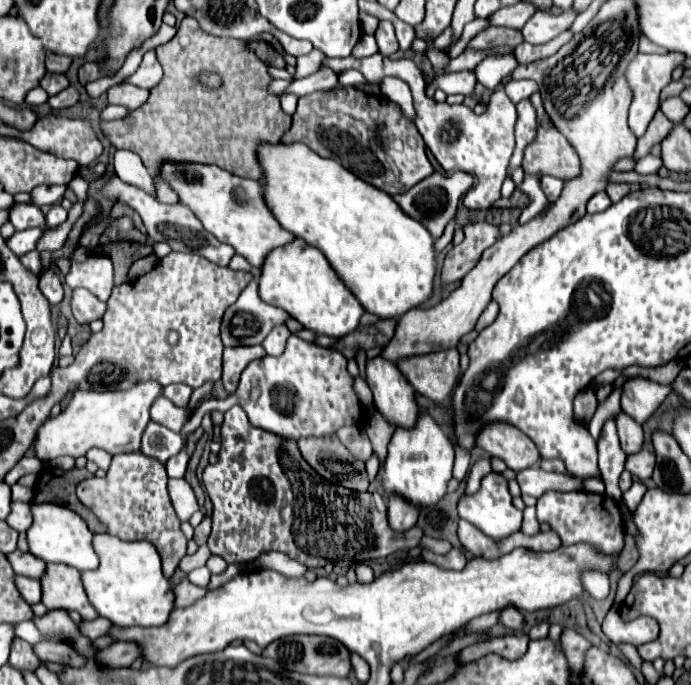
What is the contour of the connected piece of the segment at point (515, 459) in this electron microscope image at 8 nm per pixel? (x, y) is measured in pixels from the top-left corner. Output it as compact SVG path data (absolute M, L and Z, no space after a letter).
M488 422L476 434L476 444L490 456L498 456L514 472L526 470L540 462L536 444L508 422Z

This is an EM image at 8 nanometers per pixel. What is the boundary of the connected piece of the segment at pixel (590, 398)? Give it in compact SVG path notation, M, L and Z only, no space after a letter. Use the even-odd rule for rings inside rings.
M584 388L576 398L574 398L574 416L578 422L588 424L588 420L594 416L596 412L596 394L592 388Z

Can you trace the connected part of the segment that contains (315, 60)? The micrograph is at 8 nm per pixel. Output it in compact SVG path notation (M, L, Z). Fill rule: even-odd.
M312 50L312 52L306 54L306 56L300 56L300 58L298 58L298 68L296 68L296 76L294 76L294 78L304 78L304 76L316 72L316 70L322 66L324 60L326 60L326 56L320 54L318 50Z

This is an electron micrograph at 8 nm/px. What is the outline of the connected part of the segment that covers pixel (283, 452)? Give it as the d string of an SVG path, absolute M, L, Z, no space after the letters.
M236 406L224 414L222 450L218 454L218 464L206 466L202 482L214 504L208 548L212 550L212 554L222 556L228 564L252 562L264 550L278 550L308 568L318 568L336 560L358 564L366 560L384 558L398 550L420 546L420 528L414 526L410 532L398 534L388 526L386 502L380 494L376 498L370 492L348 492L348 488L340 488L338 484L324 480L300 456L300 450L294 440L284 440L280 436L276 438L276 434L250 426L246 412Z

